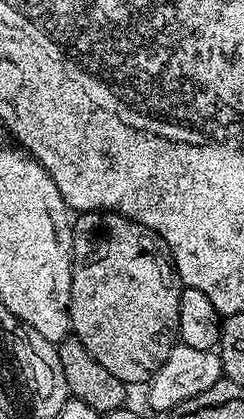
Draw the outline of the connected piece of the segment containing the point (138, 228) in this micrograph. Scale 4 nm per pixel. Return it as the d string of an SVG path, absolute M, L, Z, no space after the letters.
M93 210L79 213L74 224L124 224L124 228L118 228L124 230L124 264L118 264L118 270L114 272L88 270L88 266L72 266L68 307L72 323L71 335L77 336L82 346L86 346L92 357L102 362L102 366L106 366L106 370L110 370L114 378L129 386L147 385L152 375L162 366L162 362L166 362L170 350L178 343L178 306L182 291L178 273L171 259L159 247L152 248L153 241L146 235L144 227L130 218L120 216L116 212Z

